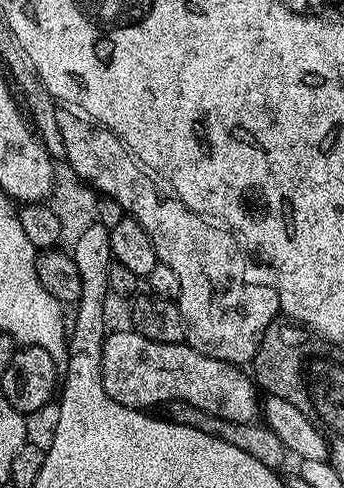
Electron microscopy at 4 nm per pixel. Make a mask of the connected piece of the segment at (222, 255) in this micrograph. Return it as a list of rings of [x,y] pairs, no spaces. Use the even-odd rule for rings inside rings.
[[[187,207],[184,211],[184,231],[160,231],[160,243],[154,246],[154,253],[159,262],[167,264],[174,271],[181,285],[178,304],[182,316],[185,317],[188,346],[218,361],[248,365],[256,356],[256,342],[260,332],[266,333],[266,329],[271,323],[276,322],[280,314],[280,298],[264,287],[254,287],[244,283],[235,244],[223,232],[211,227],[211,221],[211,218]]]

